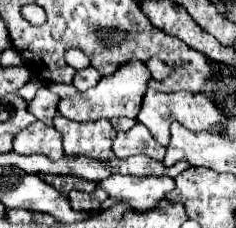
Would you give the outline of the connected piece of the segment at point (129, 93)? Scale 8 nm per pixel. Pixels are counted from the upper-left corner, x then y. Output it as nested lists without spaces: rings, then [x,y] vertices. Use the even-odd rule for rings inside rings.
[[[128,61],[114,75],[102,77],[96,87],[80,93],[72,84],[49,83],[48,88],[61,98],[58,113],[66,119],[74,121],[94,121],[94,119],[114,119],[114,117],[136,117],[140,111],[140,103],[146,91],[146,83],[150,79],[150,71],[142,61]]]

